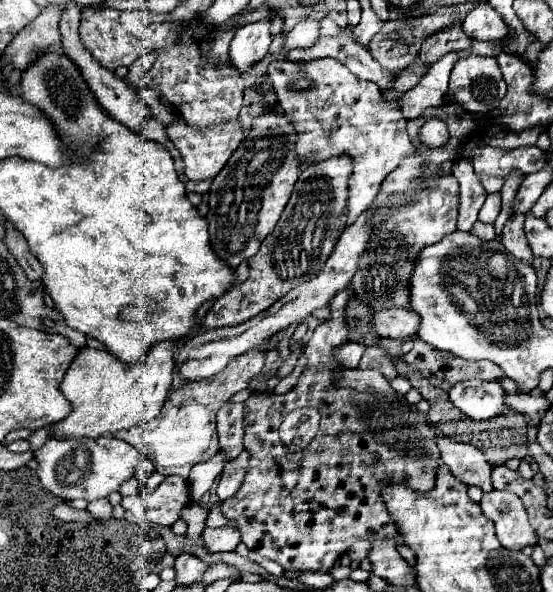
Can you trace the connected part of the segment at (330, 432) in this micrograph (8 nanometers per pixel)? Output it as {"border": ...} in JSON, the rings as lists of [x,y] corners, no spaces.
{"border":[[[344,288],[336,292],[330,300],[330,318],[324,320],[308,340],[306,368],[300,374],[298,384],[286,392],[286,400],[298,406],[316,406],[316,408],[338,408],[338,412],[320,412],[320,428],[304,450],[292,452],[278,440],[278,430],[282,418],[288,412],[282,412],[272,402],[272,396],[266,392],[254,390],[250,398],[244,402],[244,448],[250,452],[250,462],[246,468],[244,484],[238,492],[222,502],[222,512],[230,520],[236,522],[240,530],[242,542],[256,554],[276,560],[282,568],[302,568],[302,570],[320,570],[328,572],[328,568],[350,550],[350,546],[358,540],[378,540],[378,538],[394,538],[398,534],[396,522],[390,518],[390,512],[382,500],[382,488],[386,484],[408,482],[412,490],[430,492],[434,488],[434,480],[438,470],[442,468],[440,448],[436,444],[436,432],[428,428],[426,420],[412,422],[410,410],[396,398],[376,394],[374,390],[346,390],[334,388],[336,370],[342,368],[334,352],[344,346],[348,340],[346,328],[346,304],[350,300],[350,292]]]}

